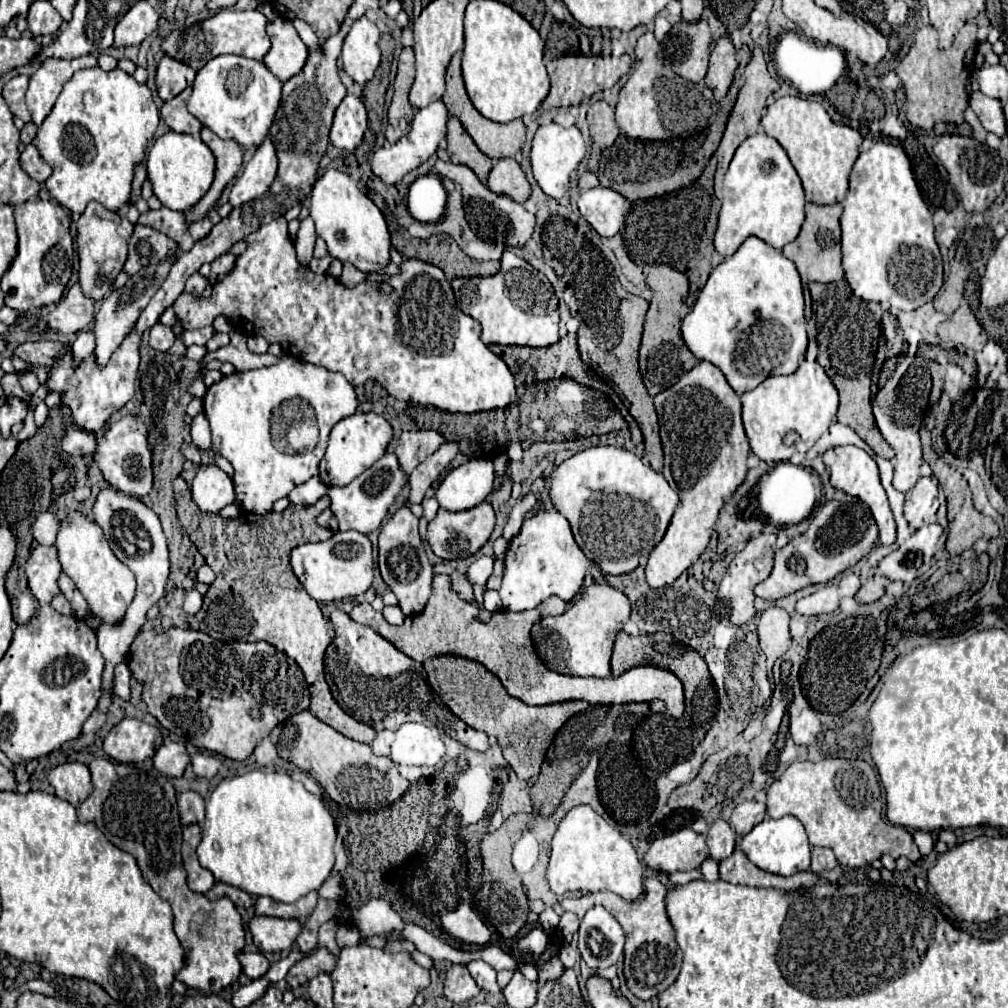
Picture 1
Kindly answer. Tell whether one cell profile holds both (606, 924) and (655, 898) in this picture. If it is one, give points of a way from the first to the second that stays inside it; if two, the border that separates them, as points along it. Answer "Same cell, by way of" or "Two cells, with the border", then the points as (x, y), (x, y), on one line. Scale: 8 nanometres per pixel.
Two cells, with the border (601, 906), (604, 906), (623, 927), (626, 936), (624, 957)

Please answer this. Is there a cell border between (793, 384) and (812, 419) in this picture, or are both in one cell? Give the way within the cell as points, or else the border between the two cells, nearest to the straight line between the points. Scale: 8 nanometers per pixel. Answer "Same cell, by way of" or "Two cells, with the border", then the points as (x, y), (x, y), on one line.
Same cell, by way of (796, 402)

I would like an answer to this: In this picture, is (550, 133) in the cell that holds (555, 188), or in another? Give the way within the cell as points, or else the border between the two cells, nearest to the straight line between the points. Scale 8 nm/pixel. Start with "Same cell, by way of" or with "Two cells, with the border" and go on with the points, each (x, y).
Same cell, by way of (553, 162)

